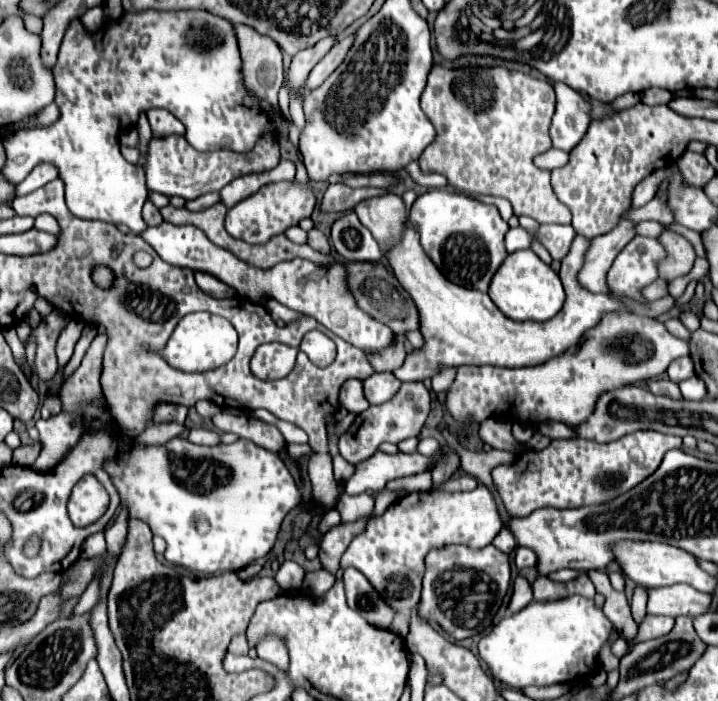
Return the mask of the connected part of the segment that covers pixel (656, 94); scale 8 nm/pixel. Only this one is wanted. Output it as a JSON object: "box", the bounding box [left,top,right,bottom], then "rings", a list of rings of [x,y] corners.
{"box":[640,88,672,106],"rings":[[[648,88],[640,94],[640,100],[648,106],[660,106],[660,104],[666,104],[672,100],[672,92],[662,90],[662,88]]]}

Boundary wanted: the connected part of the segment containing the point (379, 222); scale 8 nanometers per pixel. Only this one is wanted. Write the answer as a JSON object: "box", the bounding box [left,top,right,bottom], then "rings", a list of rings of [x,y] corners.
{"box":[354,194,408,252],"rings":[[[382,194],[364,200],[354,208],[354,212],[358,214],[360,222],[372,232],[384,252],[390,252],[396,244],[400,244],[406,230],[408,212],[404,200],[398,194]]]}

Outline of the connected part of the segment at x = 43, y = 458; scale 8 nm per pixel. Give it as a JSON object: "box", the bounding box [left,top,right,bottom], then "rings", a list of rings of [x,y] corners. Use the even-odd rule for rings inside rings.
{"box":[34,414,80,472],"rings":[[[56,414],[48,420],[38,420],[35,427],[40,432],[40,442],[44,444],[44,450],[36,458],[34,468],[40,472],[48,472],[78,442],[80,426],[72,422],[70,414]]]}

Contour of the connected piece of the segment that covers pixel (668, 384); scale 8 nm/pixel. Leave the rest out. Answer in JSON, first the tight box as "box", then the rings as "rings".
{"box":[646,380,682,398],"rings":[[[646,380],[646,384],[648,384],[648,390],[652,394],[664,394],[664,396],[670,396],[670,398],[682,398],[680,390],[678,390],[678,384],[672,382],[672,380]]]}

